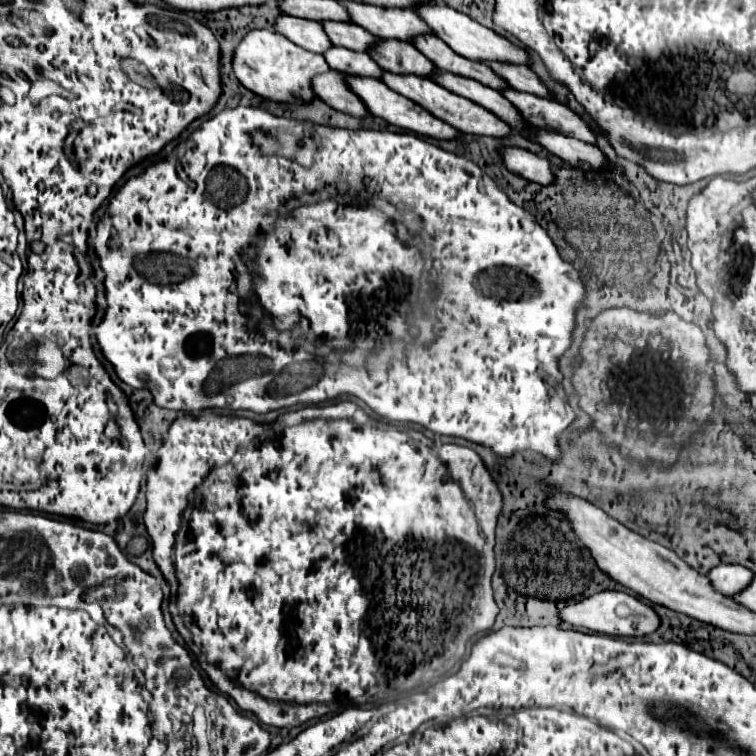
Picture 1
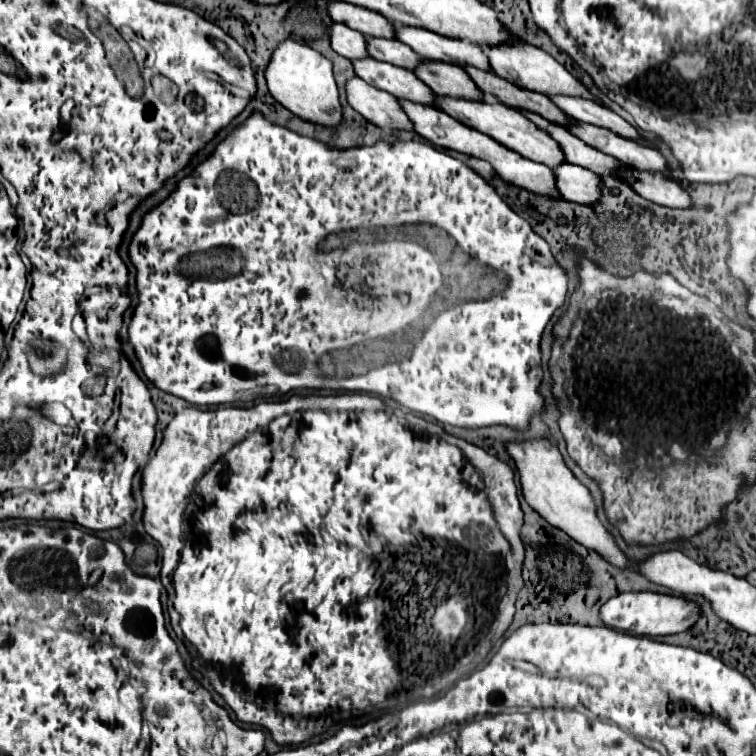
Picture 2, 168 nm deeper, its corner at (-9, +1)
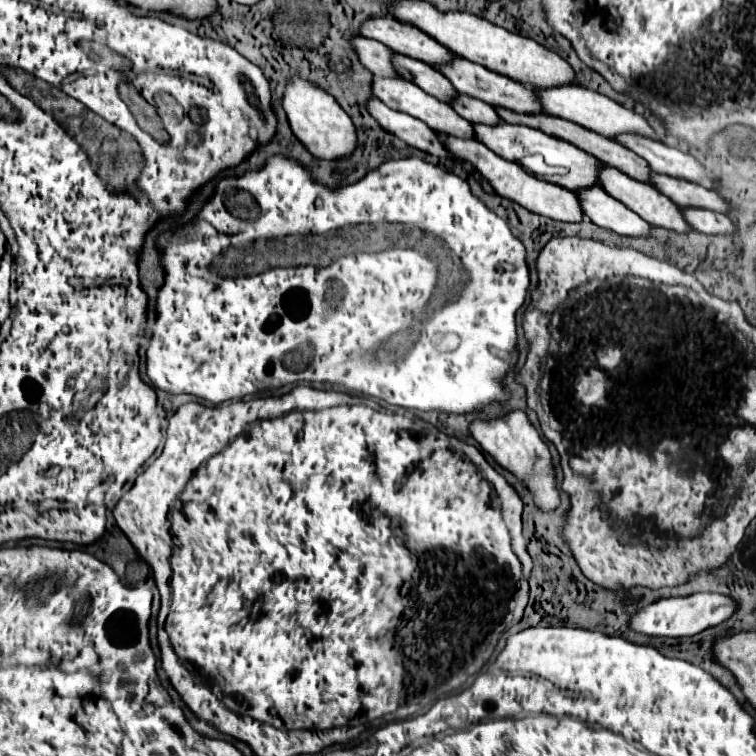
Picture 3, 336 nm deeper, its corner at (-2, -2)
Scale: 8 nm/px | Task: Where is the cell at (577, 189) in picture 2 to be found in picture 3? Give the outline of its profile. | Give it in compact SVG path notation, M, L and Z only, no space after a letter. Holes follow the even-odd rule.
M599 185L581 187L575 191L581 203L583 215L603 229L611 229L619 235L641 237L649 233L649 227L637 213L627 209L621 201L607 195Z

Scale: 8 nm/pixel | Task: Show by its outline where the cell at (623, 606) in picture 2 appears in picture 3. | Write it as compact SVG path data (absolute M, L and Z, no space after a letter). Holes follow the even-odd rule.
M695 593L689 597L667 597L653 601L639 611L635 611L629 619L629 627L637 633L649 635L649 637L691 637L701 633L707 627L715 627L723 621L727 621L735 611L735 603L717 593Z

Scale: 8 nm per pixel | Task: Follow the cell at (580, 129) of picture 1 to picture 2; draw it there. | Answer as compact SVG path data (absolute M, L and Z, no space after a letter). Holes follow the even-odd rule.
M574 120L572 126L568 128L574 136L578 136L580 140L584 140L586 144L590 144L592 148L610 154L618 160L622 160L624 164L630 164L638 170L646 170L646 172L654 172L654 174L664 174L664 176L672 176L666 164L666 158L654 150L654 148L644 148L632 140L626 140L614 132L608 132L606 128L598 128L586 122L578 122Z

